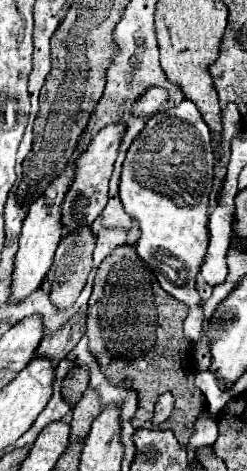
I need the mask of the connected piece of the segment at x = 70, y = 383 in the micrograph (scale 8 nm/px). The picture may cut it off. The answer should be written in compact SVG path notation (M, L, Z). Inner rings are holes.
M74 366L70 372L68 372L68 376L66 376L66 380L64 380L64 388L62 388L62 396L70 402L70 406L74 406L78 400L80 400L80 396L84 394L84 390L88 388L88 368L86 366Z

